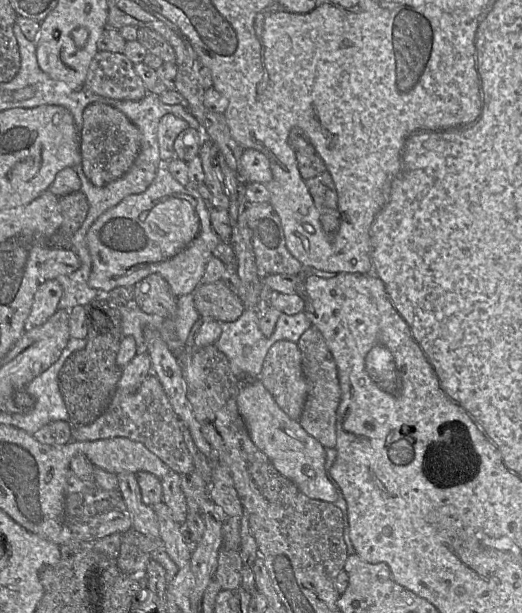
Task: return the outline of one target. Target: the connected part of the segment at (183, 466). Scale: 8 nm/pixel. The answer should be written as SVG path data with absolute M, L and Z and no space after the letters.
M150 373L133 393L123 393L117 388L106 410L94 422L71 428L71 440L75 441L114 437L126 437L141 442L179 475L196 471L193 458L184 440L181 420L174 411L161 382L153 373Z

